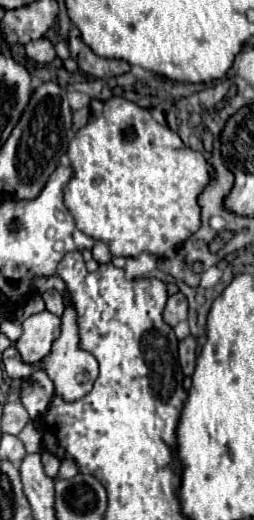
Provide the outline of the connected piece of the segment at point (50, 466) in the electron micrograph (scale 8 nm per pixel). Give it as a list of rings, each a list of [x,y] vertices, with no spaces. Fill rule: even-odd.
[[[43,453],[43,467],[45,467],[45,473],[47,473],[51,479],[55,479],[55,477],[57,477],[57,471],[59,471],[59,461],[57,461],[53,455]]]

